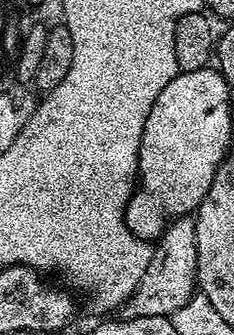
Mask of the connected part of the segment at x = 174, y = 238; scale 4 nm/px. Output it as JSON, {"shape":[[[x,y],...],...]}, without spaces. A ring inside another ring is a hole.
{"shape":[[[188,216],[173,219],[160,236],[152,250],[150,264],[146,266],[139,286],[131,298],[119,307],[118,314],[122,318],[138,316],[175,315],[177,310],[187,304],[194,296],[197,280],[197,236],[195,221]]]}

